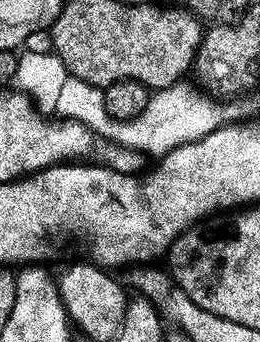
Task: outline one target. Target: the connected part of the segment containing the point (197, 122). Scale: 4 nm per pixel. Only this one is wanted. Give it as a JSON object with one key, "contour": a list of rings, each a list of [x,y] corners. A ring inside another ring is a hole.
{"contour":[[[68,77],[59,94],[55,114],[62,119],[78,121],[96,134],[101,140],[110,142],[124,149],[138,150],[146,157],[163,155],[199,137],[205,137],[220,128],[236,113],[235,104],[211,101],[203,97],[196,89],[191,89],[188,83],[171,85],[168,89],[157,89],[146,103],[146,111],[133,120],[118,121],[114,119],[105,107],[104,90],[86,83],[77,77]]]}

